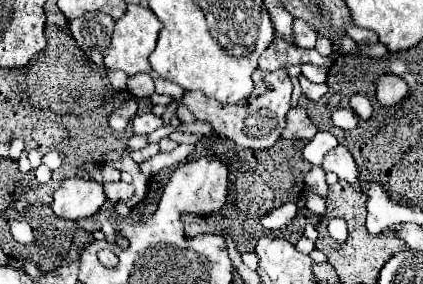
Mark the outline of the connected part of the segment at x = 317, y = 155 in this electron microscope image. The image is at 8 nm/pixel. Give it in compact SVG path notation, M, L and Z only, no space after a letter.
M318 131L316 137L306 143L306 147L304 147L304 159L310 165L320 165L322 159L324 159L324 155L332 147L336 147L336 145L338 145L338 141L336 141L336 137L330 131Z

